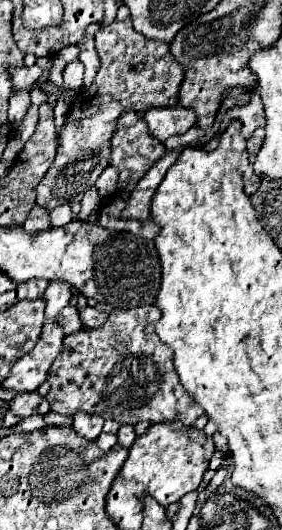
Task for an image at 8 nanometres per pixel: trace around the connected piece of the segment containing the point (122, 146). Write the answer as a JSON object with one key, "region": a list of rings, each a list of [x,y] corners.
{"region":[[[125,111],[125,115],[121,115],[121,119],[117,119],[117,131],[113,133],[113,139],[111,139],[111,165],[119,171],[117,189],[119,191],[133,191],[135,185],[139,183],[139,179],[165,153],[167,153],[165,145],[161,145],[157,139],[153,139],[147,133],[147,125],[143,123],[143,119],[135,111]]]}

